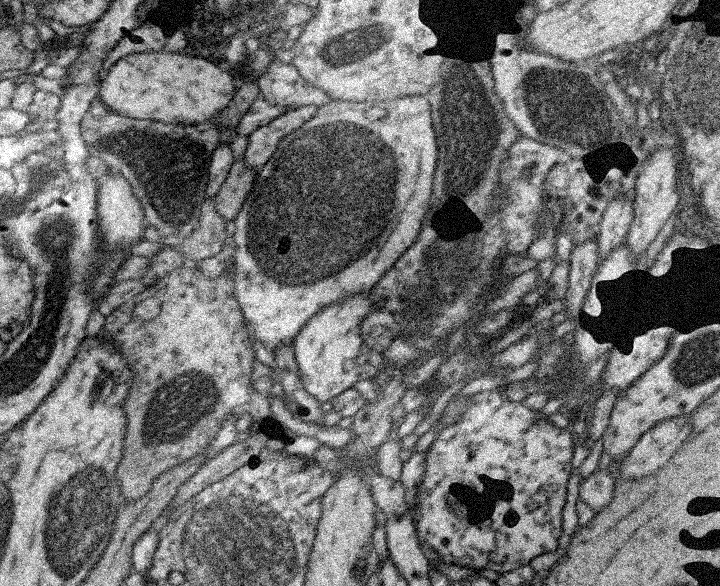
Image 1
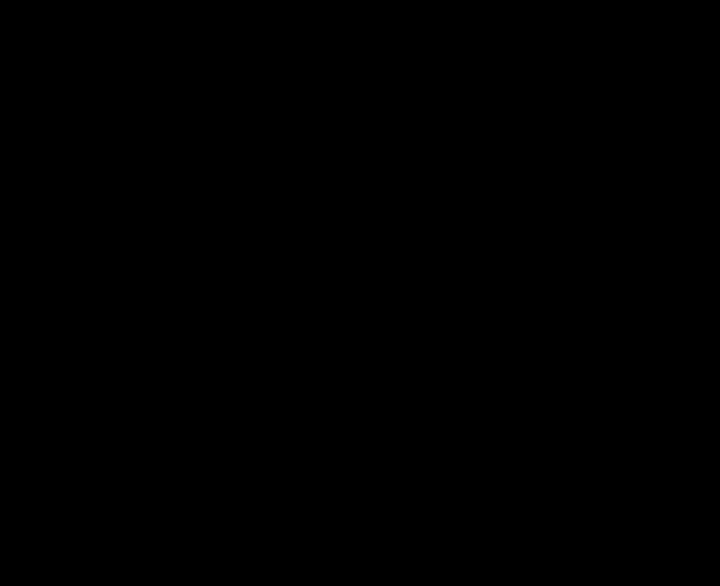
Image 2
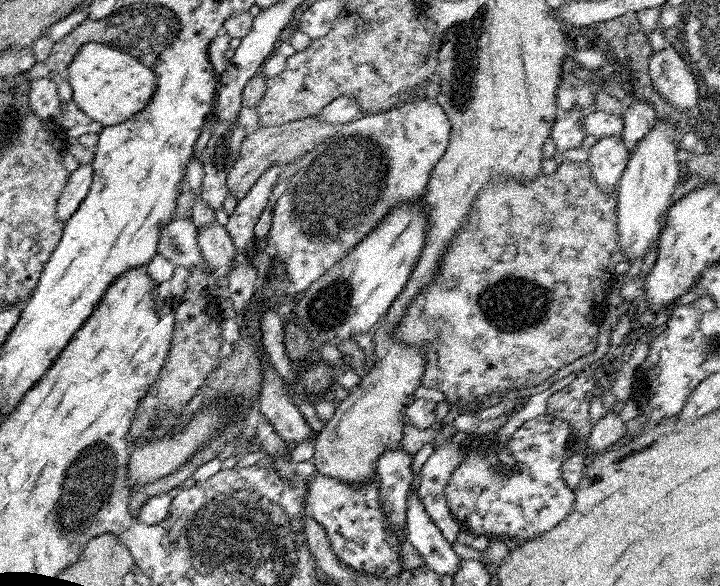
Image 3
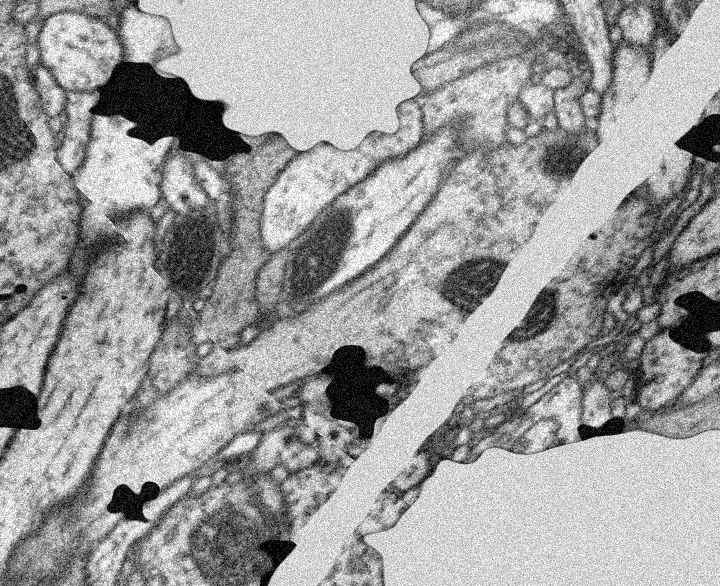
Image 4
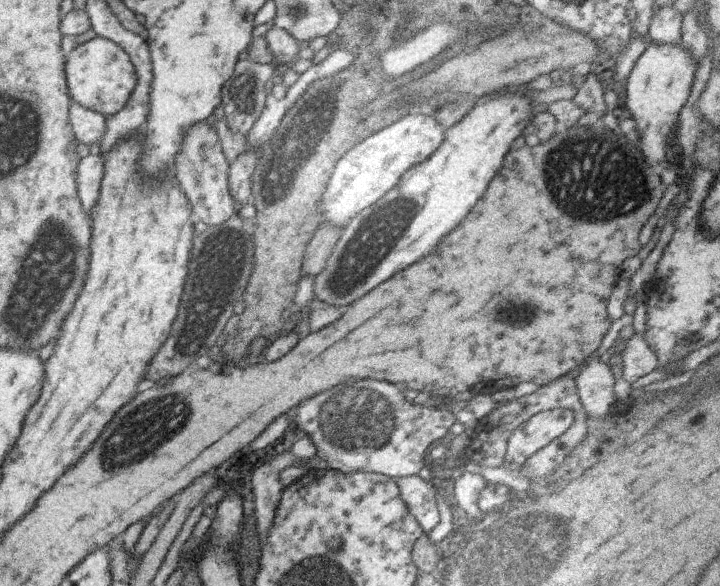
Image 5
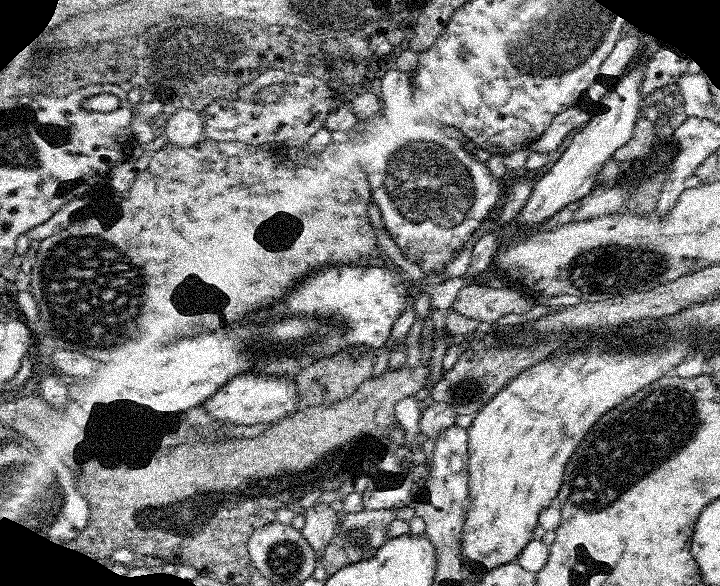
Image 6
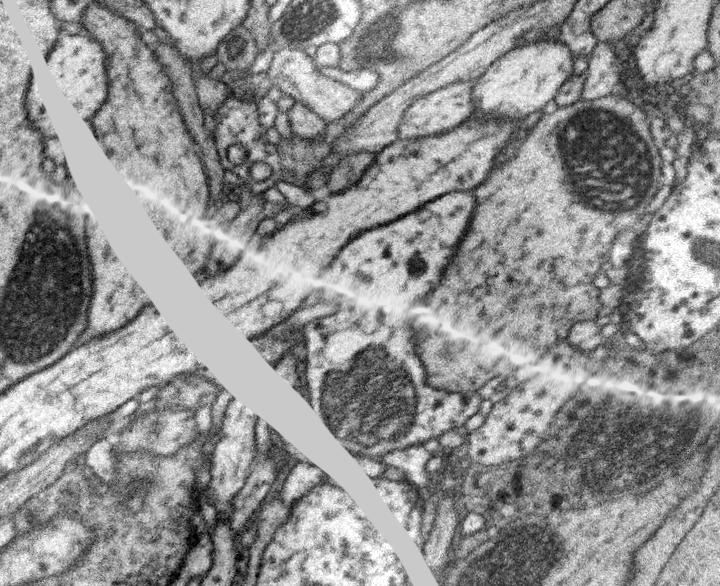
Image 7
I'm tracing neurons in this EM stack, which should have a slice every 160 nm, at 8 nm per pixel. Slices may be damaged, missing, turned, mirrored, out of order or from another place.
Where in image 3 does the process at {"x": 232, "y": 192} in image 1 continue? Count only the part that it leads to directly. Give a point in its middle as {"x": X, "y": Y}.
{"x": 266, "y": 146}

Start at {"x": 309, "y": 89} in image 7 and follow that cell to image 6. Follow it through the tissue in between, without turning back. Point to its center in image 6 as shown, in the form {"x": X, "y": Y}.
{"x": 321, "y": 520}

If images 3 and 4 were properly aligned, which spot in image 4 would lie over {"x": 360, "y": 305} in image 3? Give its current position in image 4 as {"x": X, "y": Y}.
{"x": 326, "y": 292}

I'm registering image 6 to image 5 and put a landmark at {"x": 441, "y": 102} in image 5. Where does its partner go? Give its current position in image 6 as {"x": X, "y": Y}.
{"x": 204, "y": 420}

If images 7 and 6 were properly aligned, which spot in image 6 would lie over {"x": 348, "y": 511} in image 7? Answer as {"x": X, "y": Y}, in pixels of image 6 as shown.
{"x": 471, "y": 108}

